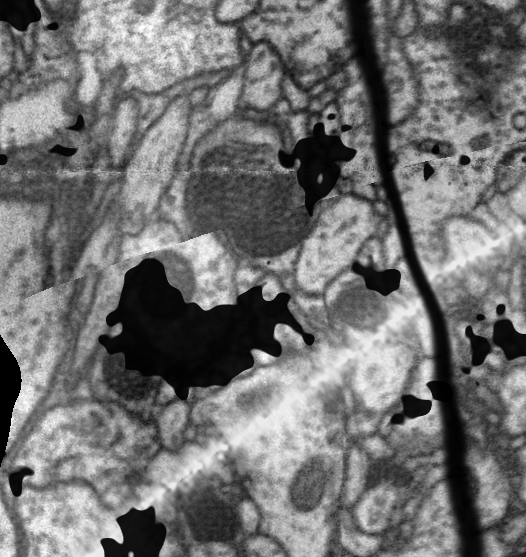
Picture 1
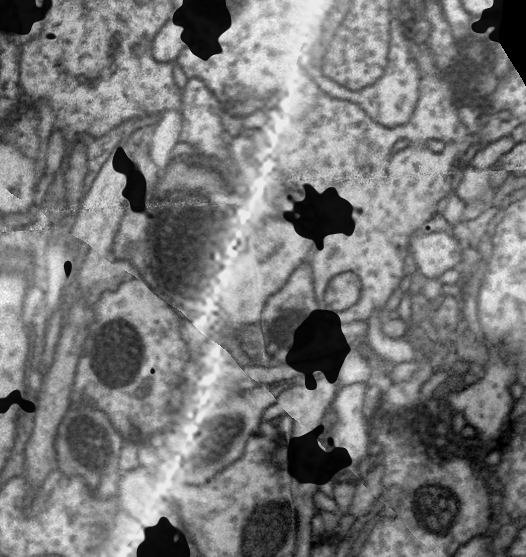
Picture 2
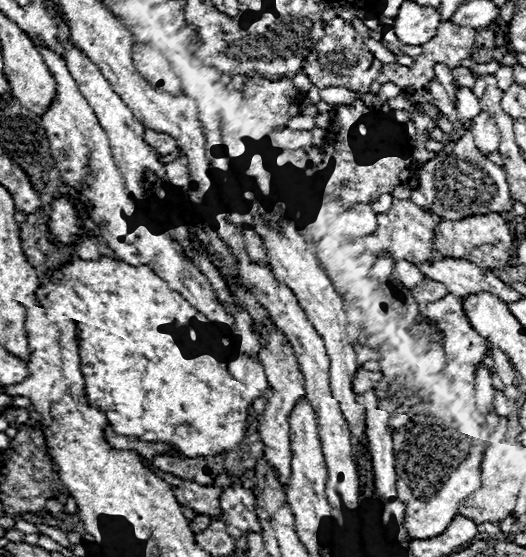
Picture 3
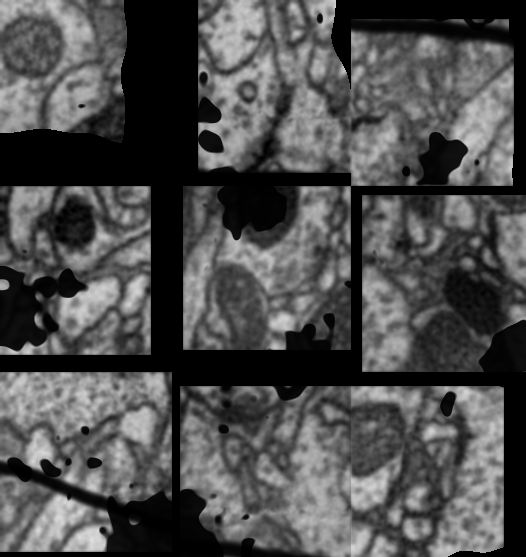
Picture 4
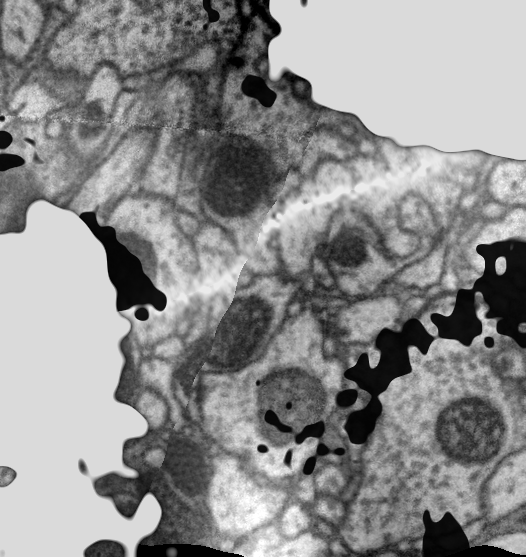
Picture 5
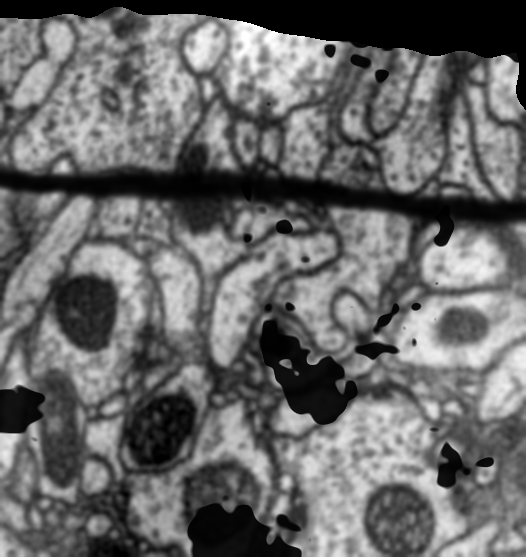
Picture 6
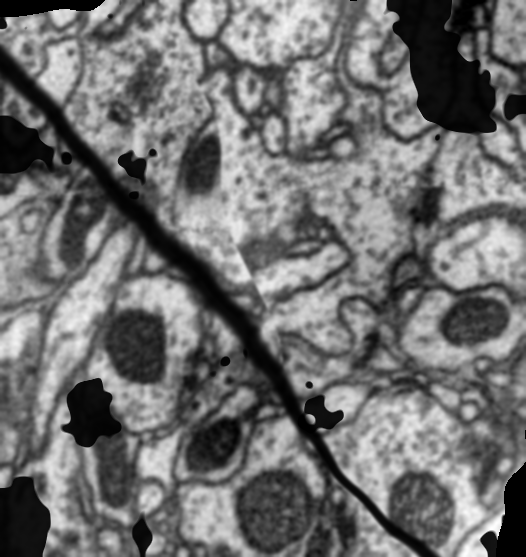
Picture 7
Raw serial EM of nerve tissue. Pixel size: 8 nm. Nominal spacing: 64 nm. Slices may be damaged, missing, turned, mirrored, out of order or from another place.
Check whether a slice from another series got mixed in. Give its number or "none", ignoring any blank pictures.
3

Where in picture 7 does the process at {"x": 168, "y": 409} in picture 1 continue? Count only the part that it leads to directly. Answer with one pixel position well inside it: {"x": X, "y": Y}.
{"x": 151, "y": 496}

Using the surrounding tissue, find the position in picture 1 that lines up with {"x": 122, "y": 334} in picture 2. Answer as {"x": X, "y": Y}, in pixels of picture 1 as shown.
{"x": 171, "y": 272}

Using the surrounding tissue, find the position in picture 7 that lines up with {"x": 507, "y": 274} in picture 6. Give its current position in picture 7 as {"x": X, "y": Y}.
{"x": 519, "y": 267}

